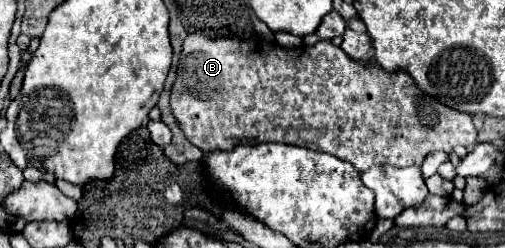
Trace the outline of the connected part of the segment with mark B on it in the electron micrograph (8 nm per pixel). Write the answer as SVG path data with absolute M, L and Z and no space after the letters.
M187 35L177 79L171 87L171 109L183 135L205 153L217 149L231 151L241 143L291 143L331 153L349 161L361 173L373 165L421 165L431 151L451 153L457 145L469 149L477 143L471 115L453 111L425 95L403 71L387 73L379 65L367 67L349 59L343 49L335 47L331 41L319 41L313 47L285 49L261 37L207 39Z

